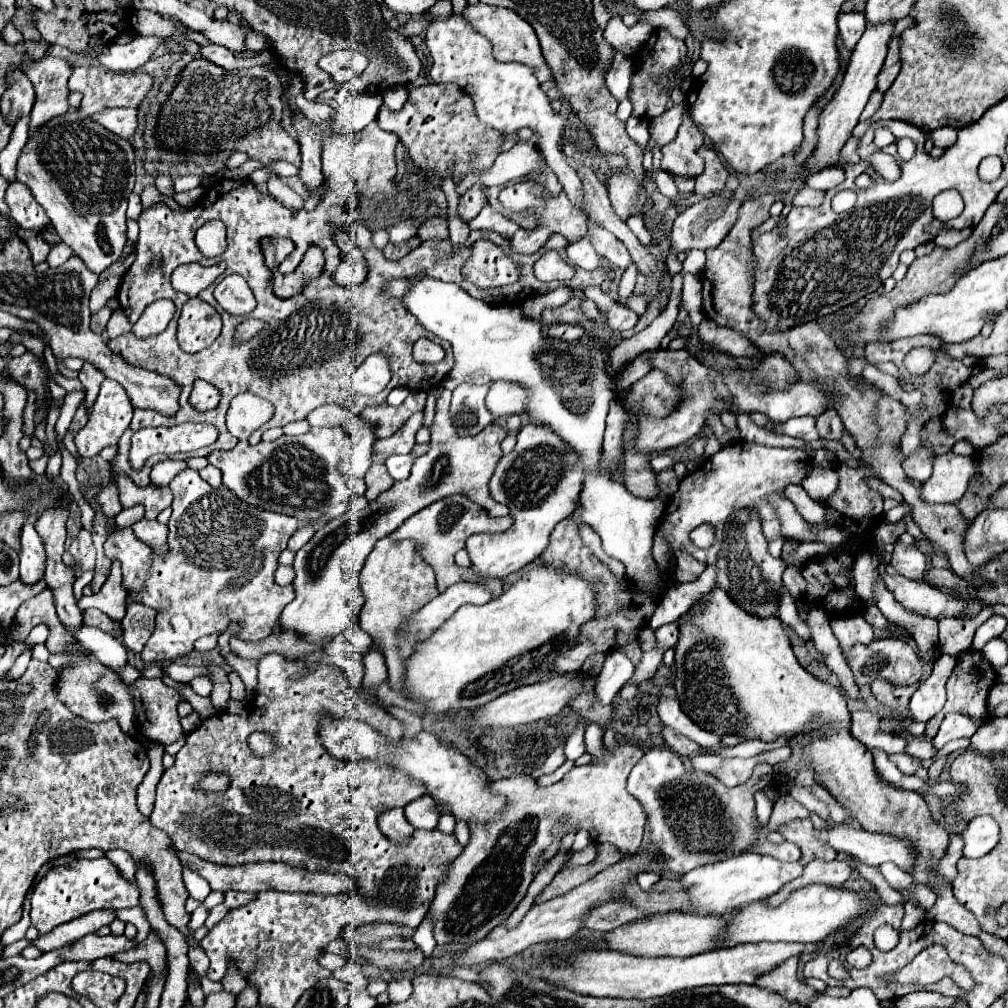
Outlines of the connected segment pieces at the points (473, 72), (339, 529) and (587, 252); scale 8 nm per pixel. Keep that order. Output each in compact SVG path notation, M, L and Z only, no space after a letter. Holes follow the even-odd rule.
M452 15L446 21L432 21L432 23L424 23L422 17L410 17L404 25L404 35L406 37L424 35L433 60L429 72L430 77L434 79L434 83L456 83L464 93L468 93L474 99L476 113L478 113L478 117L484 125L500 131L502 135L516 133L516 129L520 129L520 127L530 127L532 131L536 131L538 137L540 137L538 139L540 153L546 157L548 167L552 167L556 171L560 183L564 185L564 191L566 191L568 199L580 211L586 213L584 195L582 195L582 181L576 175L576 171L566 163L564 153L560 151L560 141L562 141L564 135L578 135L572 141L578 151L594 153L594 155L602 157L610 167L616 167L620 171L626 169L626 157L618 155L618 153L602 153L596 147L596 141L594 141L592 133L588 131L588 123L582 121L576 113L568 115L568 113L554 113L552 111L552 107L548 103L548 97L540 89L540 83L534 77L534 73L530 71L530 67L526 67L522 63L494 61L490 41L484 39L482 35L478 35L470 27L470 23L466 23L462 19L462 15ZM570 129L572 129L572 133L566 133Z
M448 389L442 391L436 403L436 417L430 427L428 451L414 461L412 473L408 479L396 481L392 489L382 493L376 501L372 501L368 507L365 507L366 509L363 508L363 498L361 498L365 494L358 496L350 492L346 485L334 485L340 489L346 489L348 495L332 495L333 503L326 499L326 511L329 507L342 505L342 503L346 503L346 511L330 520L330 523L317 528L314 537L296 553L296 559L294 559L296 599L288 603L282 611L282 617L280 617L282 629L294 629L310 641L322 641L326 637L344 633L348 623L358 621L360 609L364 605L364 595L362 595L358 577L360 577L360 569L368 553L372 551L378 539L396 531L410 515L418 513L426 505L452 493L464 493L482 509L486 509L488 515L494 515L494 517L508 515L506 505L496 503L488 489L488 481L498 465L498 459L502 457L500 443L504 441L508 431L492 423L476 437L456 435L454 427L450 425L450 415L448 415L450 395L452 393Z
M590 237L580 239L576 243L570 243L566 247L566 255L568 255L568 259L574 267L582 267L582 269L588 269L588 271L600 267L600 255L592 247Z

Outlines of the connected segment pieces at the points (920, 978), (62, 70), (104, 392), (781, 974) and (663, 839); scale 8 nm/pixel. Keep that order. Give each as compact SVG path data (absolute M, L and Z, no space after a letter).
M930 945L922 949L916 959L902 967L900 971L886 975L888 981L908 985L908 983L918 983L918 985L928 985L936 983L942 977L950 977L964 991L969 991L974 985L970 973L960 964L950 961L946 949L942 945Z
M48 55L42 63L26 67L26 75L36 89L36 103L30 113L30 133L34 133L48 119L68 111L68 79L72 65L66 59Z
M104 379L90 421L74 437L78 453L82 457L94 457L100 449L116 445L132 421L132 411L134 407L130 407L126 391L112 379Z
M792 957L784 963L780 963L776 969L760 975L756 979L756 985L772 989L800 1005L806 1005L806 999L810 999L810 995L814 995L816 991L796 979L796 967L798 967L798 957Z
M656 747L644 753L644 757L636 763L636 767L630 773L628 779L628 791L638 797L642 803L648 827L650 827L650 841L656 845L658 853L662 855L662 861L666 863L666 869L672 873L688 873L694 867L706 865L706 863L718 863L724 859L730 859L734 855L740 855L744 851L750 851L758 839L758 827L756 827L756 803L754 793L760 791L764 785L772 781L772 765L760 763L756 765L752 777L738 785L738 787L726 787L716 777L702 773L702 771L690 771L688 765L680 755L666 747Z

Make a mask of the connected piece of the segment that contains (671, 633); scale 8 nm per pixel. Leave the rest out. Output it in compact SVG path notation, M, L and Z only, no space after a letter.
M668 623L668 625L662 625L660 629L654 631L656 635L656 647L660 651L666 651L670 647L674 647L678 641L678 623Z

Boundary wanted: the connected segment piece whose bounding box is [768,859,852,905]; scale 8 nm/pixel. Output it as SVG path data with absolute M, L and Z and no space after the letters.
M816 859L816 861L812 861L812 863L808 863L808 865L804 867L802 877L798 877L798 879L794 879L794 881L786 883L786 887L782 887L782 891L774 893L774 895L768 899L768 903L770 903L770 905L782 903L790 891L794 891L794 889L798 889L798 887L806 887L806 885L810 885L810 883L824 883L824 885L830 885L830 887L842 887L844 881L850 877L850 871L852 871L852 867L850 867L848 861L838 861L838 859L834 859L834 861L826 863L826 861Z

